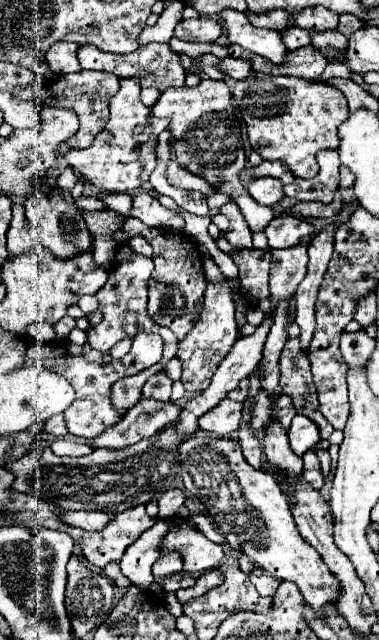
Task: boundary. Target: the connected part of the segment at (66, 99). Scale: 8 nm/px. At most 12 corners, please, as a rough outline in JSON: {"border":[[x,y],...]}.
{"border":[[78,71],[38,85],[38,103],[78,113],[66,143],[86,149],[104,129],[118,77]]}

